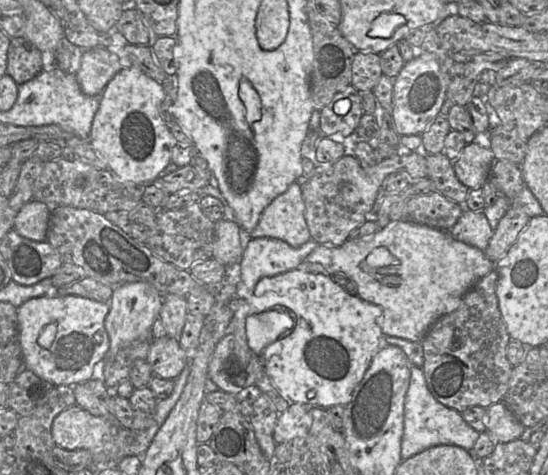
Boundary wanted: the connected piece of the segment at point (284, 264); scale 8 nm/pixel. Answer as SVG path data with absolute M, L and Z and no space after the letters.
M251 238L240 261L240 279L250 289L250 297L260 279L298 268L308 254L320 245L310 239L294 248L279 239Z

